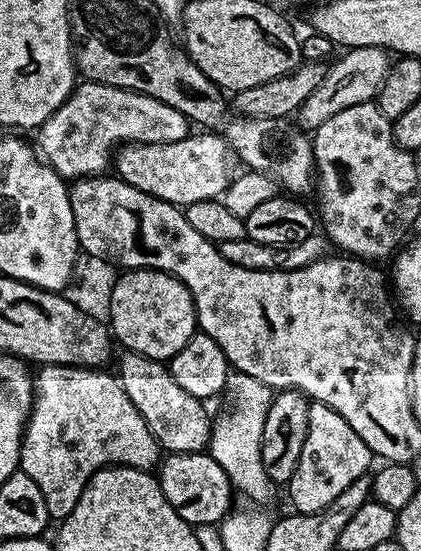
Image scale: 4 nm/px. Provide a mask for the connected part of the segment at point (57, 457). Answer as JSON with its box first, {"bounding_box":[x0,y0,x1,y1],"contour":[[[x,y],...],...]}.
{"bounding_box":[18,365,160,523],"contour":[[[43,365],[32,381],[32,404],[28,409],[26,429],[18,463],[20,471],[40,487],[48,515],[60,523],[76,507],[76,499],[84,491],[88,479],[108,465],[127,465],[137,469],[153,470],[160,461],[160,446],[148,431],[148,423],[132,407],[132,399],[124,395],[124,387],[113,372],[102,373],[101,368],[85,365]]]}

